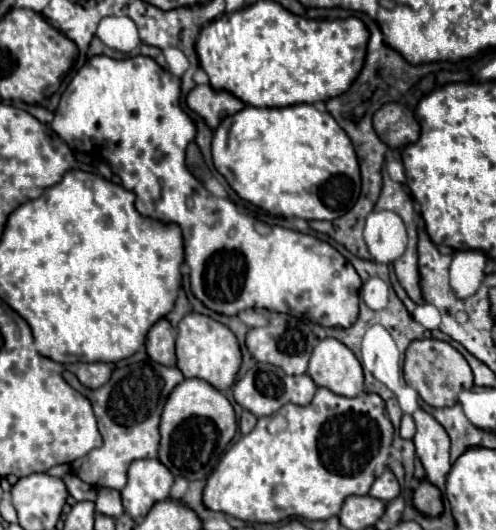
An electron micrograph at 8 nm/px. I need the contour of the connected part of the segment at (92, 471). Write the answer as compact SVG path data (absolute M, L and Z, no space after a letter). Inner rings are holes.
M146 359L142 363L114 369L110 381L98 389L84 387L70 371L64 371L64 379L90 399L98 419L98 429L104 437L104 445L100 449L94 449L72 463L72 473L92 487L110 487L118 491L124 489L130 463L136 459L156 457L158 453L160 415L168 395L184 379L182 371L178 367L166 367Z

